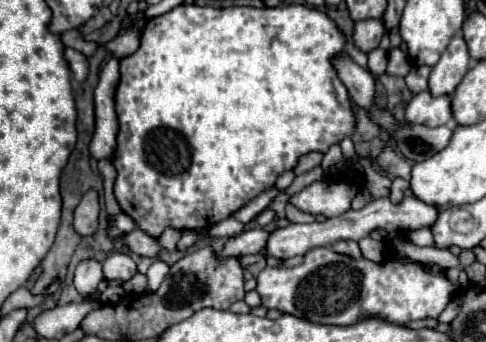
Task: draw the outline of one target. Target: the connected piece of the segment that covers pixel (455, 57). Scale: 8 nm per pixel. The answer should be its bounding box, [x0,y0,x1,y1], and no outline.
[429,35,469,97]

